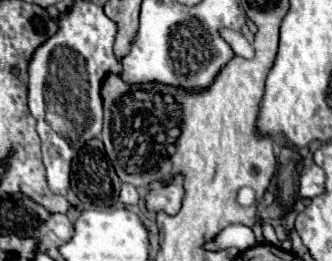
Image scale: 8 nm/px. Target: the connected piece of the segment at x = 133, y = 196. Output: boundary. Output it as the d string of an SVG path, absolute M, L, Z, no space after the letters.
M122 184L122 192L120 192L120 202L124 204L138 204L140 202L140 194L132 184Z

